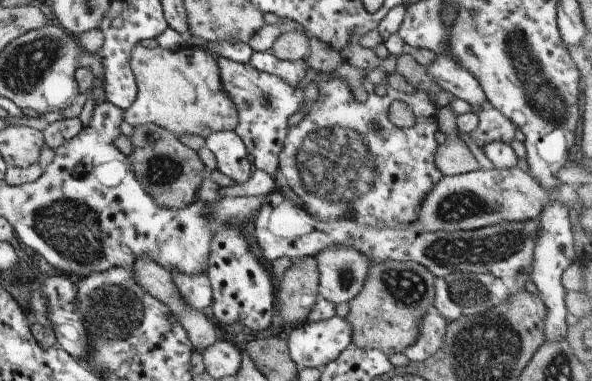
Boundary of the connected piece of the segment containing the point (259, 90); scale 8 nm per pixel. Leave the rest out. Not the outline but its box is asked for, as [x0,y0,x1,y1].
[213,54,305,177]

